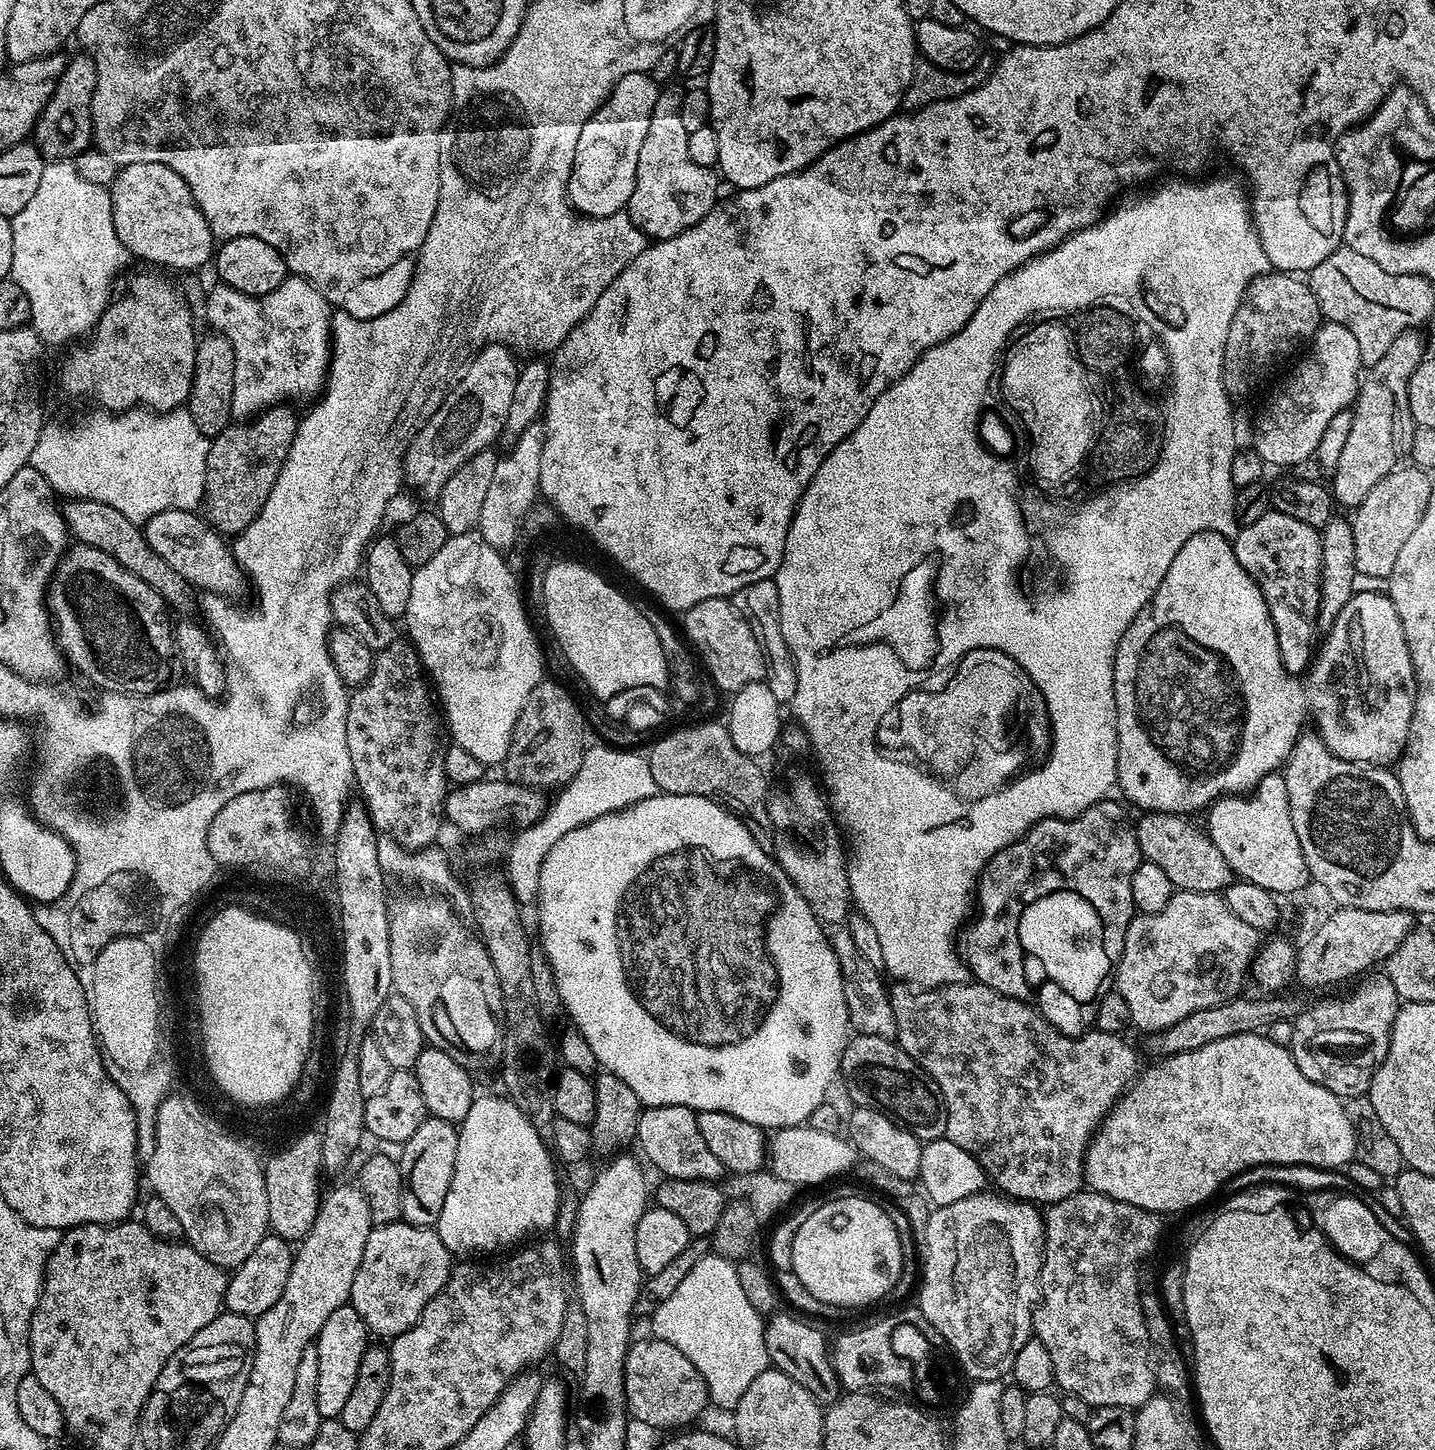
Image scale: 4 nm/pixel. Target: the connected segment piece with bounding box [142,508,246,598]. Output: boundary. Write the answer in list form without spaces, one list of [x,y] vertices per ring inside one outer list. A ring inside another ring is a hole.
[[[177,508],[162,510],[162,514],[151,516],[142,529],[147,542],[159,557],[164,558],[178,574],[182,574],[196,590],[216,593],[225,598],[234,598],[232,596],[243,590],[246,576],[233,549],[232,552],[228,549],[228,544],[224,541],[227,539],[196,512]]]

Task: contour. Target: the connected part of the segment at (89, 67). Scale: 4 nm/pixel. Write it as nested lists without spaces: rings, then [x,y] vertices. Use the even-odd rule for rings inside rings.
[[[79,54],[67,61],[52,97],[40,111],[34,129],[34,143],[45,161],[72,160],[86,151],[92,139],[92,95],[96,85],[96,67],[91,56]]]

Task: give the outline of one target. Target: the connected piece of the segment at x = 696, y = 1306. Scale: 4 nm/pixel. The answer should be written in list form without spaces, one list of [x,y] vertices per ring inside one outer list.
[[[709,1254],[702,1258],[675,1287],[674,1294],[655,1305],[650,1320],[651,1335],[670,1342],[670,1346],[682,1350],[694,1362],[708,1383],[711,1403],[720,1408],[735,1409],[742,1394],[746,1394],[746,1386],[770,1367],[764,1337],[765,1317],[750,1306],[750,1298],[746,1298],[746,1290],[738,1282],[736,1264],[724,1257]]]

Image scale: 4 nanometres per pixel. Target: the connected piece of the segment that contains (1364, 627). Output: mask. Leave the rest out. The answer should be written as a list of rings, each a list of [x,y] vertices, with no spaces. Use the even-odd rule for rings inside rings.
[[[1199,532],[1191,536],[1180,547],[1178,554],[1174,554],[1174,562],[1170,562],[1170,570],[1166,570],[1166,578],[1162,578],[1150,603],[1136,615],[1134,622],[1130,622],[1126,634],[1122,634],[1118,642],[1118,650],[1114,658],[1114,706],[1118,738],[1116,783],[1119,791],[1124,791],[1123,799],[1129,805],[1137,804],[1144,812],[1193,814],[1192,812],[1198,811],[1199,808],[1207,809],[1225,796],[1247,793],[1260,783],[1262,777],[1273,775],[1288,759],[1290,750],[1302,734],[1303,728],[1300,727],[1304,724],[1304,712],[1312,715],[1320,741],[1338,758],[1365,766],[1395,765],[1404,752],[1409,724],[1412,721],[1413,704],[1416,701],[1416,675],[1412,669],[1412,659],[1402,634],[1398,612],[1394,610],[1394,602],[1380,590],[1353,591],[1350,602],[1342,606],[1342,610],[1334,618],[1327,632],[1328,637],[1325,640],[1323,637],[1303,679],[1299,675],[1287,672],[1280,657],[1274,622],[1270,618],[1270,610],[1266,606],[1262,590],[1238,562],[1233,541],[1217,532]]]

